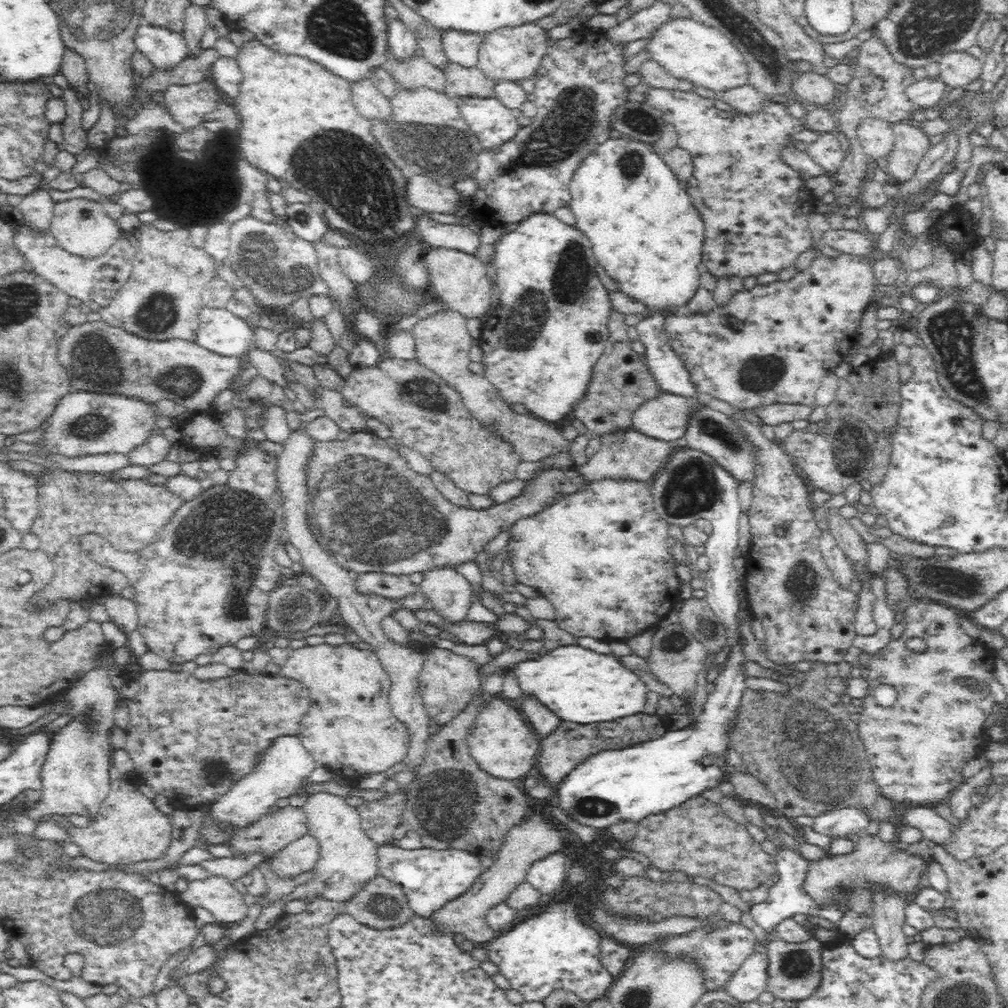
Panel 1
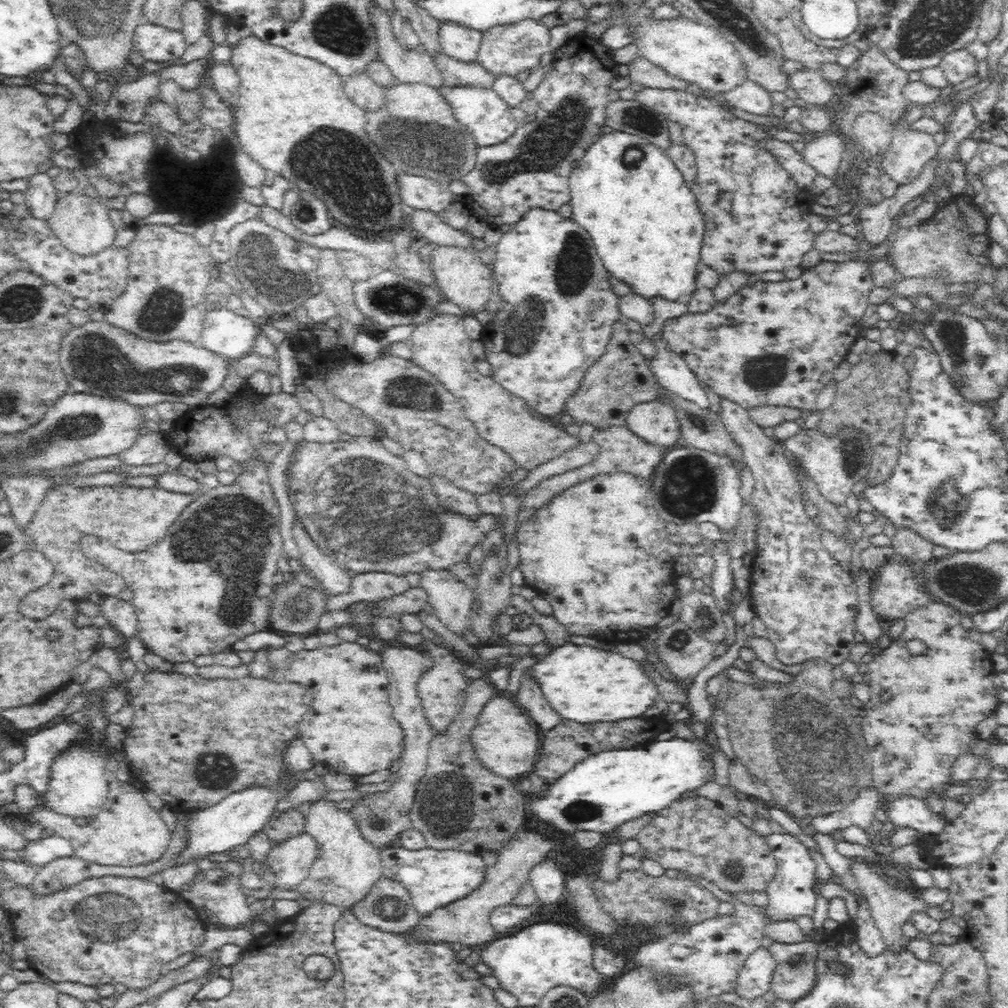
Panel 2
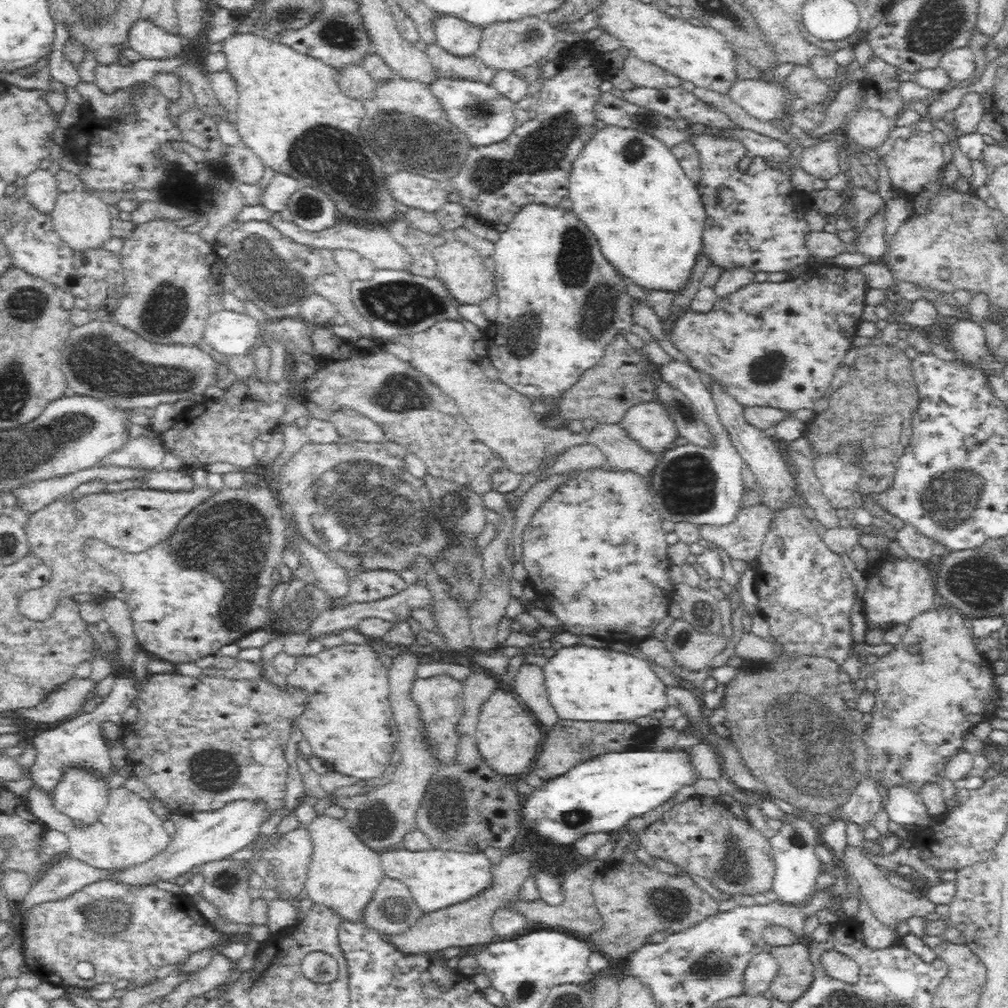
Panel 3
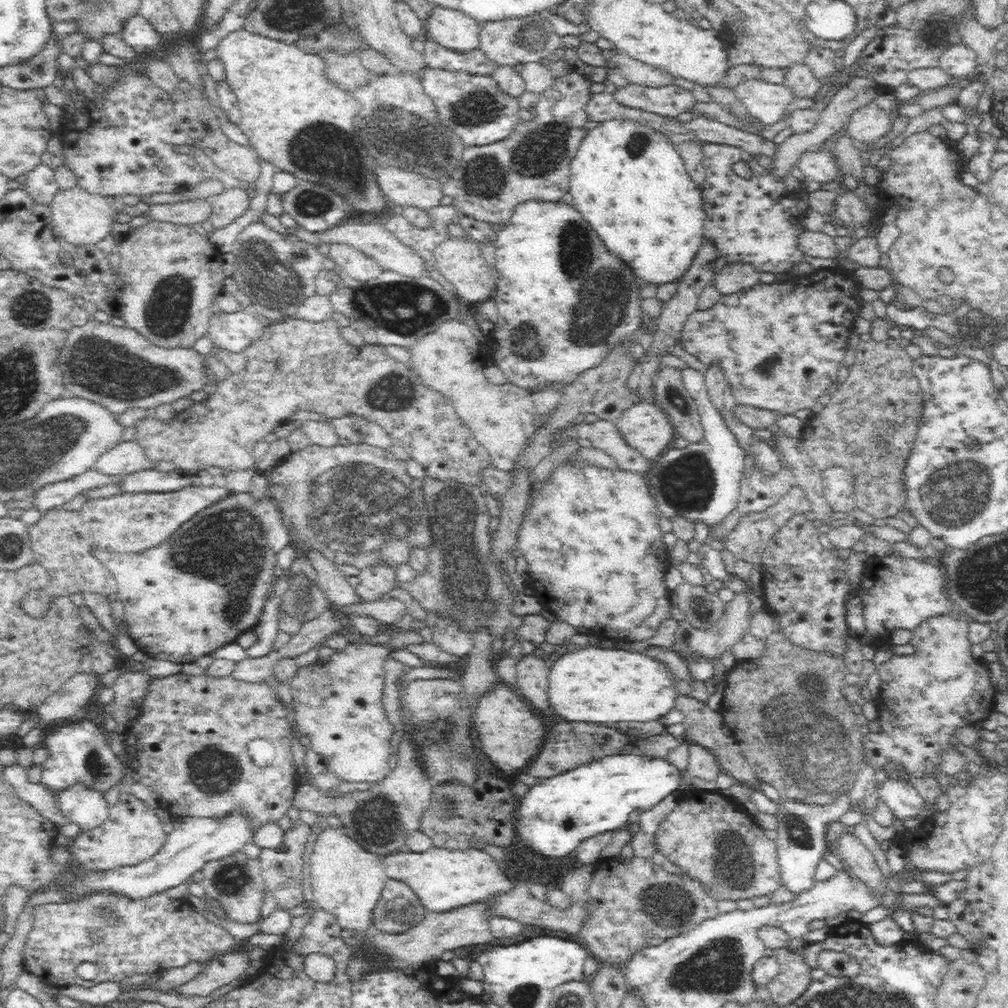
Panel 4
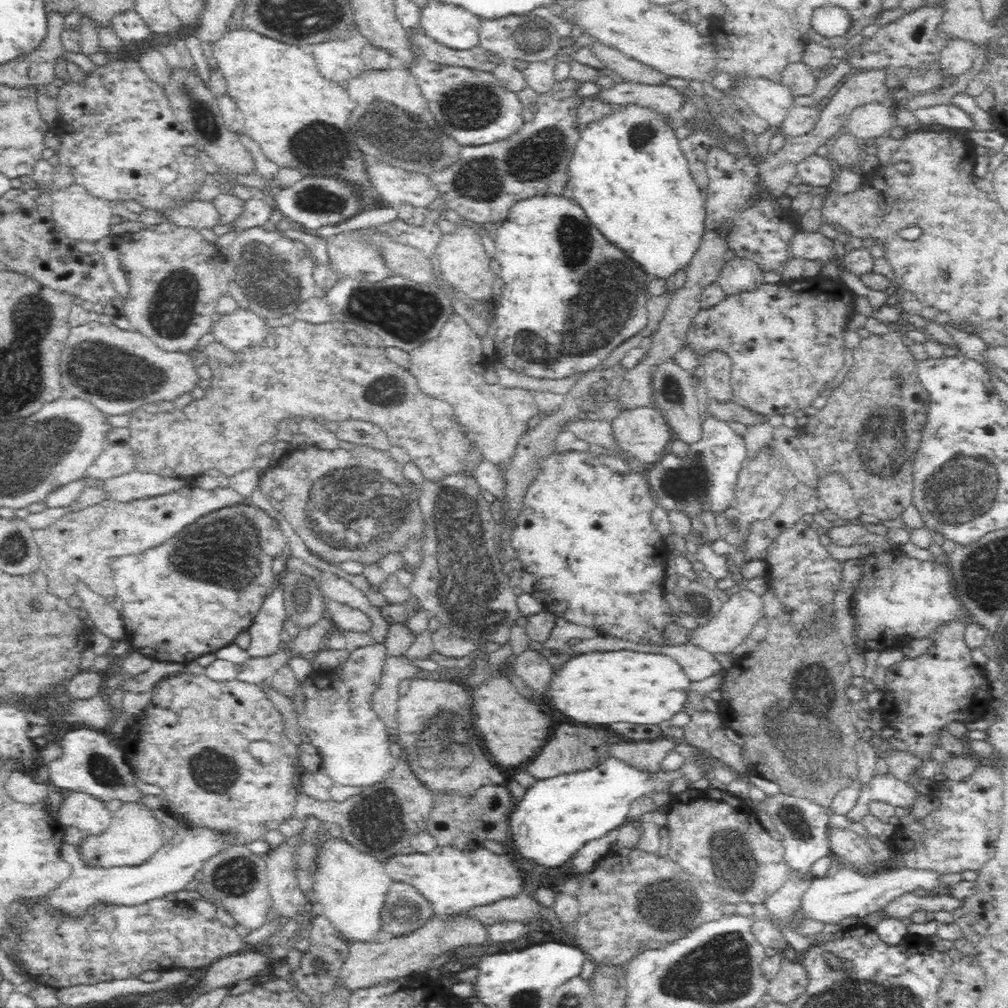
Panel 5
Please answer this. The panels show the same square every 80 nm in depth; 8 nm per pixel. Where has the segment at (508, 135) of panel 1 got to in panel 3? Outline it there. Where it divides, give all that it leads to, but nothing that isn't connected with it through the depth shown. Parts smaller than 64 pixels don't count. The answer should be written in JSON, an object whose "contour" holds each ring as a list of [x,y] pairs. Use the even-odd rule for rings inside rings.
{"contour":[[[438,73],[438,78],[427,85],[439,108],[445,112],[447,122],[458,128],[466,142],[474,147],[486,146],[506,140],[516,127],[514,109],[516,102],[501,94],[492,83],[467,78],[449,78]]]}

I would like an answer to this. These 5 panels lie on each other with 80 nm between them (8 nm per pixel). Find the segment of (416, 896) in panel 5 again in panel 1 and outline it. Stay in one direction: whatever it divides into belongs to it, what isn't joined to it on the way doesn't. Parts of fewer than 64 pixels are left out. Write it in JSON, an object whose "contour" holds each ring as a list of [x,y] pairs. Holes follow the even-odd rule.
{"contour":[[[380,874],[374,880],[370,880],[370,883],[366,884],[362,892],[358,892],[352,900],[345,903],[345,912],[351,914],[358,922],[376,930],[400,928],[417,915],[409,906],[406,893],[404,893],[402,887]]]}

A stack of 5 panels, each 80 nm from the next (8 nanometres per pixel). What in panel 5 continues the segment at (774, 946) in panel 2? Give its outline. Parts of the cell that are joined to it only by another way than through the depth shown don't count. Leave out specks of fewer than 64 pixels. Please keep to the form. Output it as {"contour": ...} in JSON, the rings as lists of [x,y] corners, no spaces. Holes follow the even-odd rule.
{"contour":[[[787,959],[777,974],[770,979],[767,993],[773,1001],[789,1005],[804,993],[807,984],[808,976],[799,960]]]}

